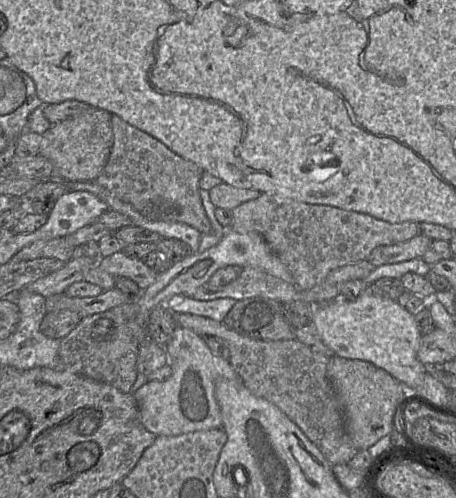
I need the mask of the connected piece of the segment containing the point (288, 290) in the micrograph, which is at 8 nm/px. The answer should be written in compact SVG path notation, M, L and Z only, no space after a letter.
M248 266L242 269L237 279L220 289L213 291L202 286L189 297L201 301L219 298L233 298L239 301L261 297L285 303L296 299L298 293L294 284Z

